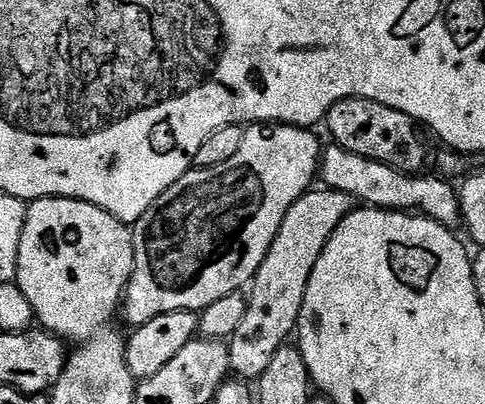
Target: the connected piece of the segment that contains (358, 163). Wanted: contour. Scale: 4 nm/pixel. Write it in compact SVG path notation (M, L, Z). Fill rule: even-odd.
M338 146L330 147L322 149L319 161L318 179L326 187L341 190L352 196L355 201L373 208L388 208L390 212L409 212L427 216L452 230L460 227L459 197L456 185L451 185L454 183L438 175L435 177L427 176L428 174L408 174L376 160L361 158L361 154L346 152Z

